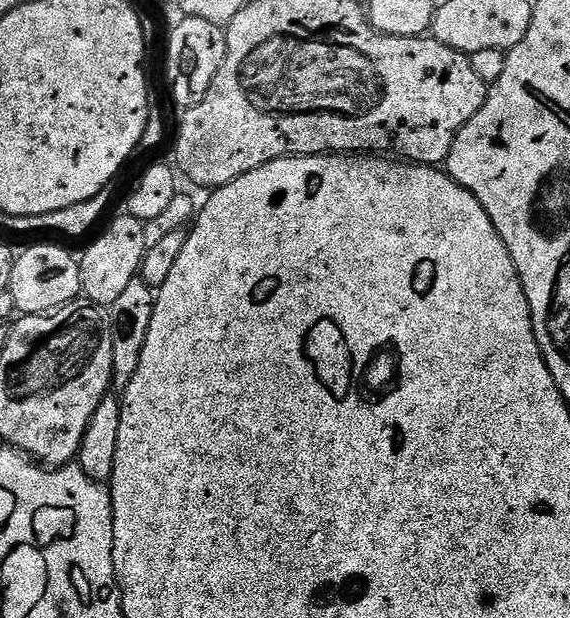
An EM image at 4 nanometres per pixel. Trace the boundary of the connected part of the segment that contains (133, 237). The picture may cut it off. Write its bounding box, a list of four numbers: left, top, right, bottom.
[78,215,149,307]

